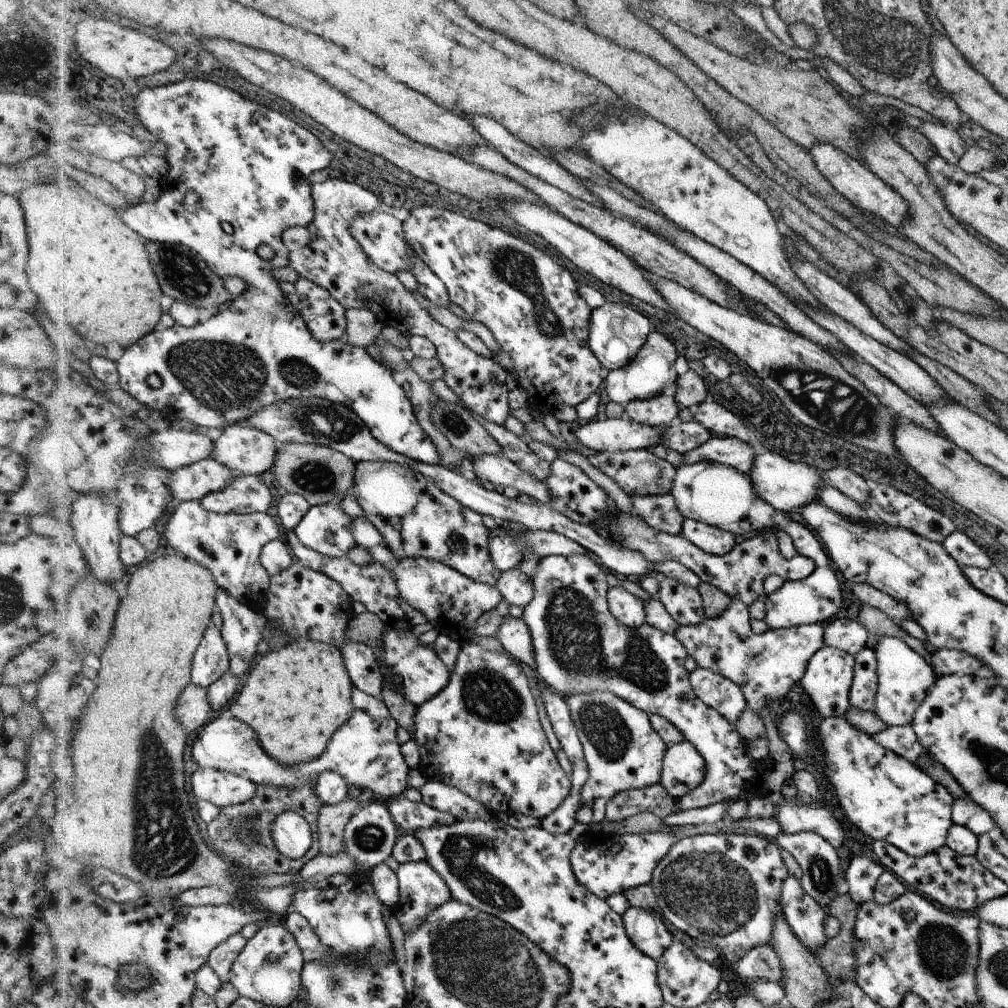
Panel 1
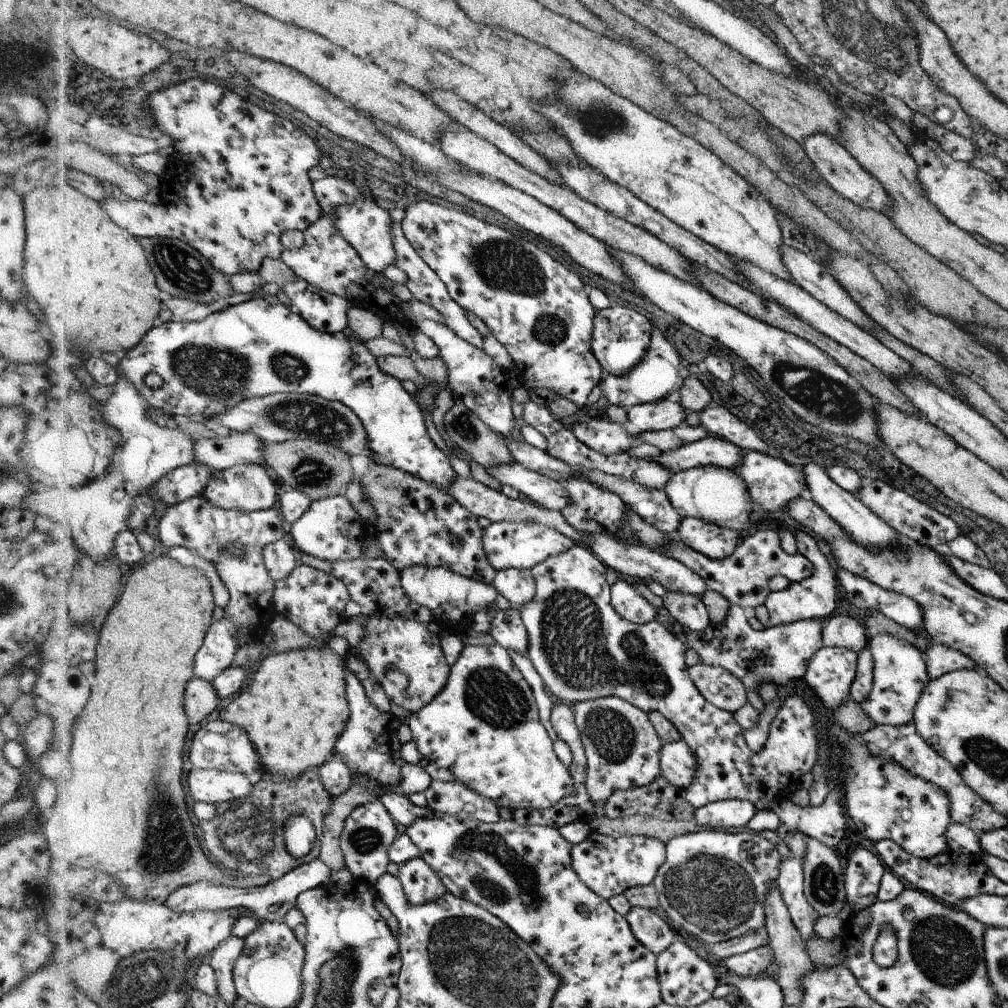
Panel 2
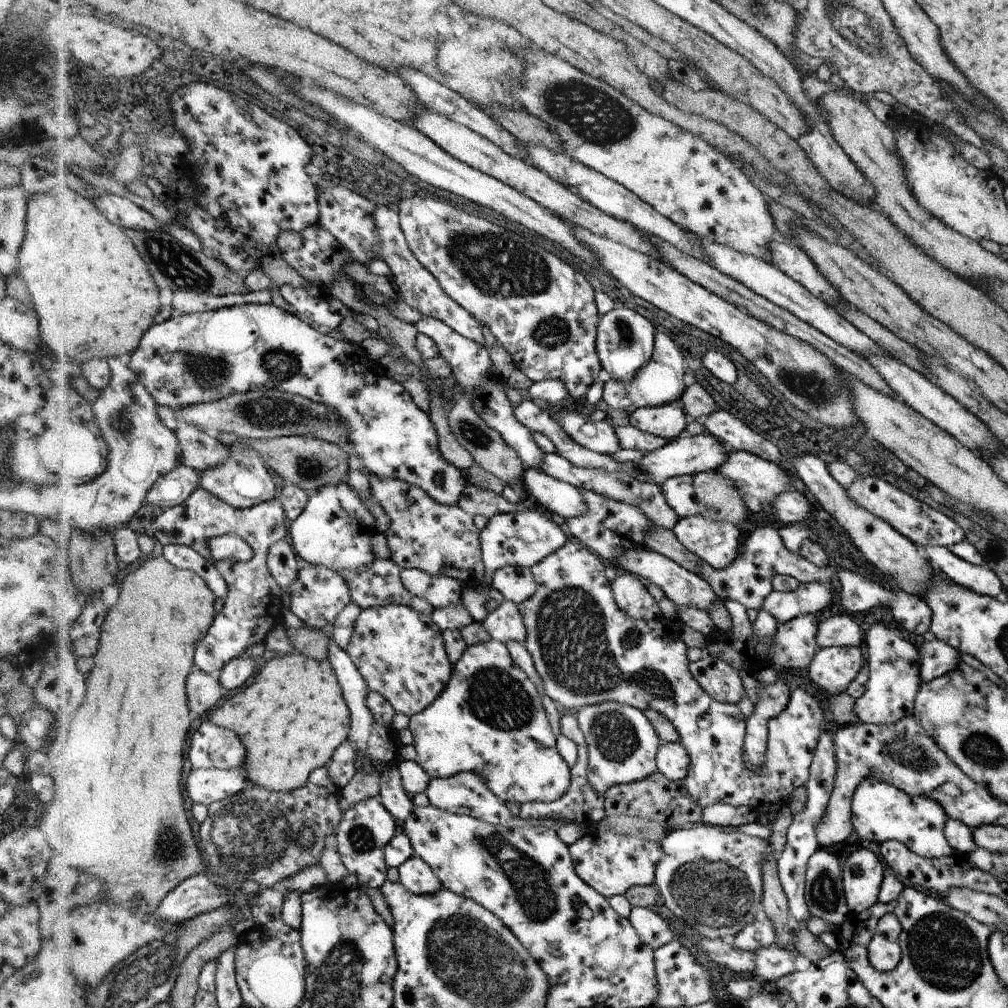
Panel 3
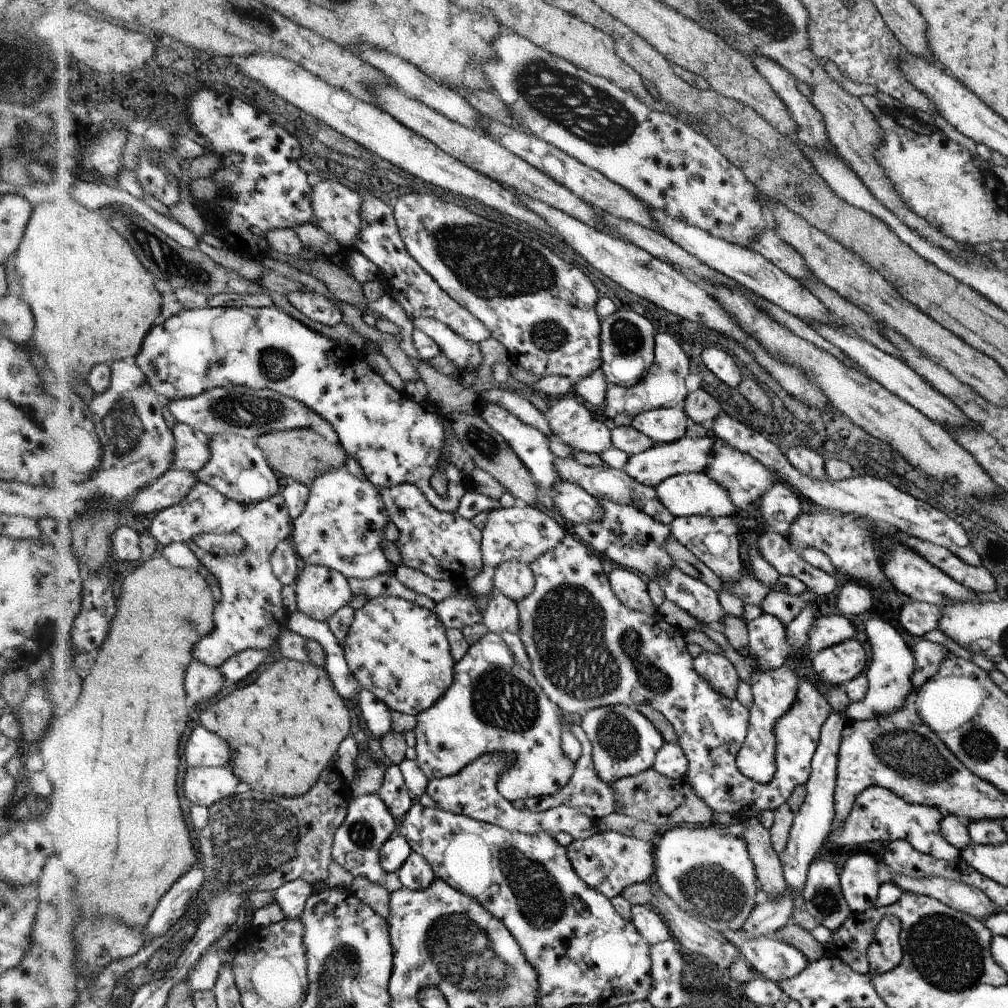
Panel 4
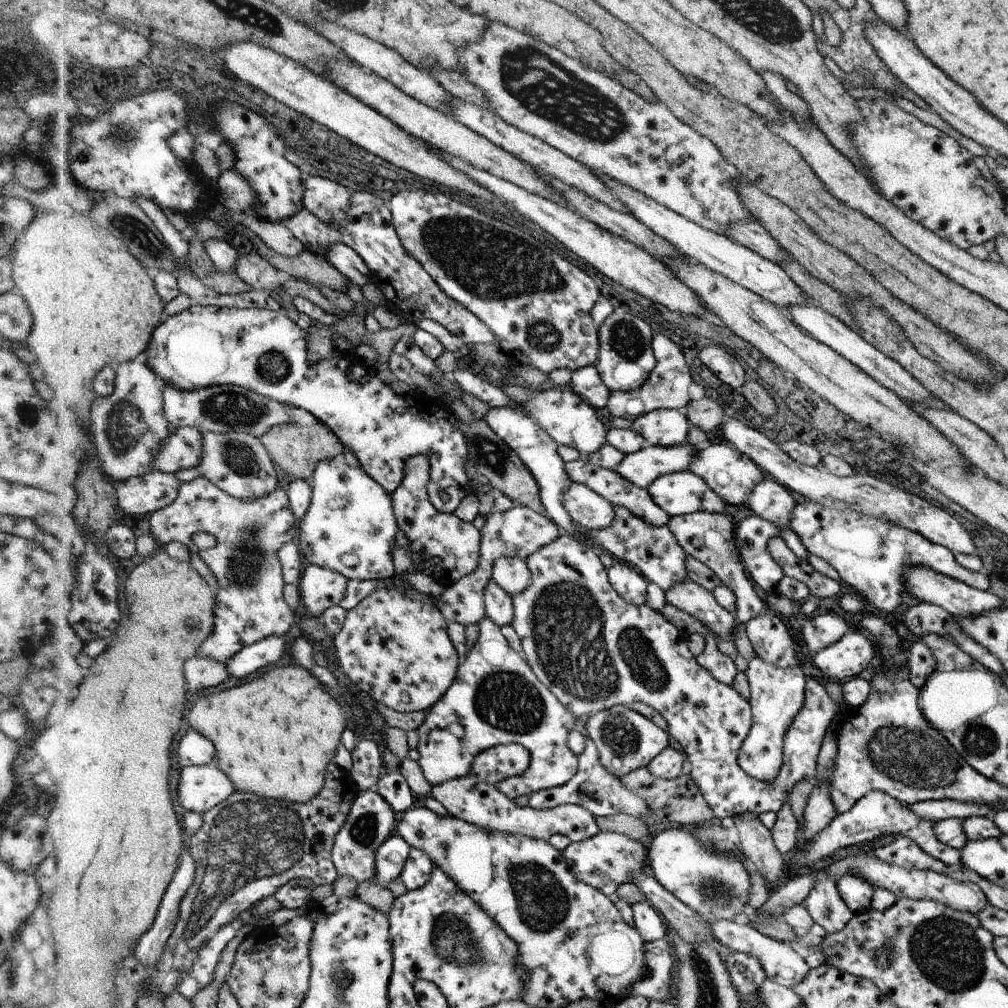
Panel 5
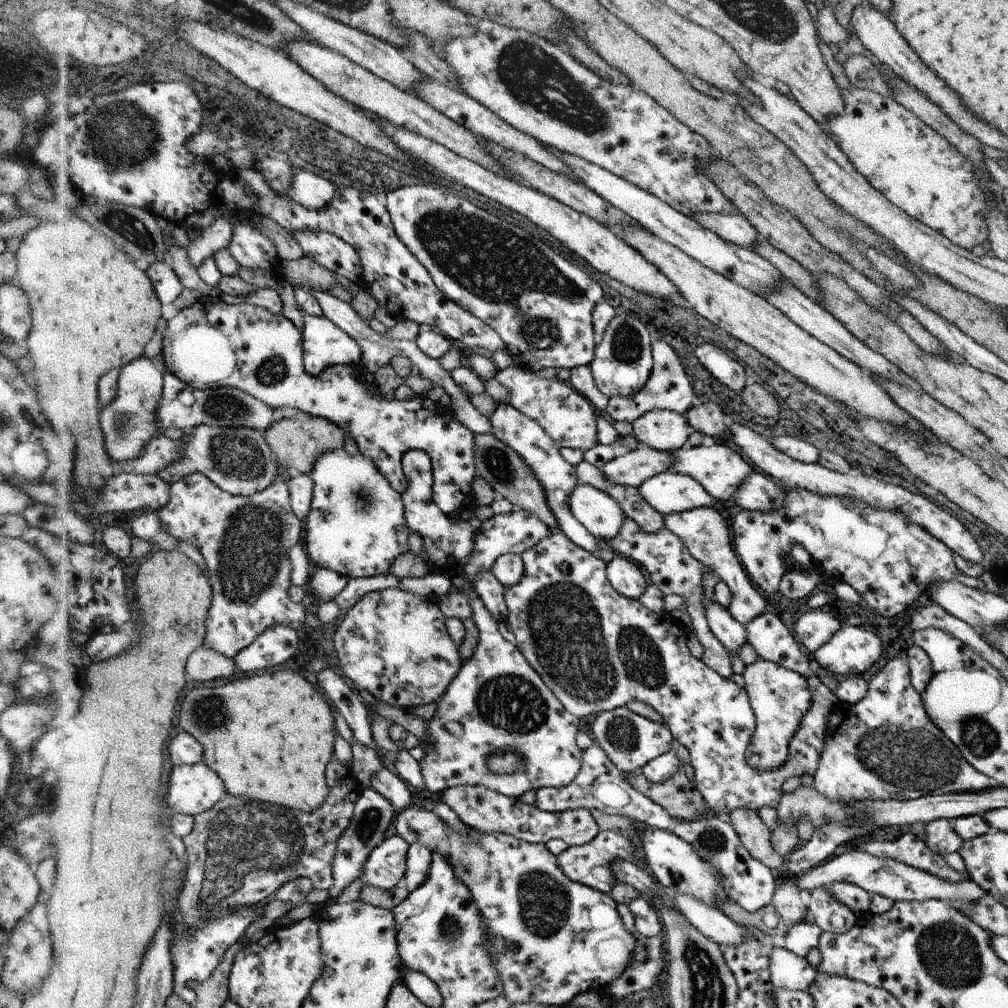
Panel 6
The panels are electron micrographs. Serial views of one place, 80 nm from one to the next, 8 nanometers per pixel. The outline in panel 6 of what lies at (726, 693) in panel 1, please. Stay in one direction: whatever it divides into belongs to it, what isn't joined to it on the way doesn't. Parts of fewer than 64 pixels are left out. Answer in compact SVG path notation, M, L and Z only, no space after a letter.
M626 517L620 532L612 540L608 540L605 546L614 550L617 555L628 558L638 565L648 577L648 582L656 586L663 595L678 595L680 598L684 598L691 619L691 632L694 632L700 644L704 647L702 662L708 668L712 668L714 672L718 672L720 676L730 678L734 672L732 671L729 652L710 630L708 620L706 620L706 612L704 612L704 604L702 604L705 597L702 580L704 580L704 572L708 568L690 555L686 546L682 544L682 540L665 527L659 532L654 532L654 534L646 534L639 529L634 520Z

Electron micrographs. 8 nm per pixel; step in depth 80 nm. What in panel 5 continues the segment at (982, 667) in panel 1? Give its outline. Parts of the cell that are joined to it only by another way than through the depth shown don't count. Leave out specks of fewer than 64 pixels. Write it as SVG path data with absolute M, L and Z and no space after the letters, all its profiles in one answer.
M920 641L909 649L907 656L910 681L921 690L936 671L937 660L934 660L934 652Z

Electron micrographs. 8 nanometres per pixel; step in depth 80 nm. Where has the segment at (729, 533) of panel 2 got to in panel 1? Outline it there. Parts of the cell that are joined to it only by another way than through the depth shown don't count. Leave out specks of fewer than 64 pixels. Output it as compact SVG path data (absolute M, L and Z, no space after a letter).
M685 519L680 532L688 542L710 555L724 556L733 551L736 544L732 532L693 519Z

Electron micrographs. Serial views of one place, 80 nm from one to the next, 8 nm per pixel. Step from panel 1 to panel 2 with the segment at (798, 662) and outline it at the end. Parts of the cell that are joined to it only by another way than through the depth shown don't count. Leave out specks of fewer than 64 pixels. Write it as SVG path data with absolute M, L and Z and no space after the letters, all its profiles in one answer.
M730 603L724 624L711 626L704 632L688 632L686 643L700 656L702 664L720 666L742 680L746 691L756 690L764 680L776 687L796 679L802 679L812 659L824 647L824 622L820 620L796 620L791 624L768 627L758 631L750 624L752 611Z

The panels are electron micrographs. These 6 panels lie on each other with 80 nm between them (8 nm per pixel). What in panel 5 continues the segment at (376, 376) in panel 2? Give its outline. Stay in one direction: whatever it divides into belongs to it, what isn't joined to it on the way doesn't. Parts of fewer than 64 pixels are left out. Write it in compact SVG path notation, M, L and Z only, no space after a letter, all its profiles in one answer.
M194 304L189 310L170 317L154 332L154 340L146 350L149 358L146 364L152 366L158 376L162 376L162 380L174 384L180 390L193 392L214 386L238 385L270 400L296 404L310 410L338 436L342 444L346 444L346 449L356 454L366 473L390 493L397 491L404 482L406 460L410 460L412 454L424 454L430 462L429 498L434 508L441 512L454 513L454 508L448 508L440 494L446 492L446 488L450 488L454 482L464 488L468 486L464 462L468 460L466 454L469 445L447 406L413 393L406 397L396 395L388 384L376 376L375 368L366 365L356 352L342 352L340 358L308 362L308 331L284 311Z

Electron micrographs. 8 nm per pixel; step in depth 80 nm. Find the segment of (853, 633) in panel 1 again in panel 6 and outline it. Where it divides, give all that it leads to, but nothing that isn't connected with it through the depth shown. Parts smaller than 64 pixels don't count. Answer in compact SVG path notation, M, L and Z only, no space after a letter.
M810 610L794 624L794 635L798 636L802 645L814 653L832 638L834 632L840 630L842 624L829 612Z

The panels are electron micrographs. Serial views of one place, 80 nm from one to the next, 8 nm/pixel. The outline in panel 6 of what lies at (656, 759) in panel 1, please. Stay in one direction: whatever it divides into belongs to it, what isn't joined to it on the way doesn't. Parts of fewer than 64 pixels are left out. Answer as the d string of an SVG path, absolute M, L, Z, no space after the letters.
M627 706L617 707L612 711L602 712L590 724L590 736L614 762L623 776L641 770L648 762L673 750L675 739L665 724L649 720L635 714Z

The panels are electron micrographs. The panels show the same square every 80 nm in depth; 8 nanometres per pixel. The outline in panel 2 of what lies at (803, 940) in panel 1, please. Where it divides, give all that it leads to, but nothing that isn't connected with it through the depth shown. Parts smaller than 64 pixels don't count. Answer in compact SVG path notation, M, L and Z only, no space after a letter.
M794 830L788 834L788 848L791 855L781 864L778 890L787 904L790 918L798 932L805 938L814 938L814 922L818 912L808 904L804 894L804 870L802 858L806 856L806 838L809 836Z

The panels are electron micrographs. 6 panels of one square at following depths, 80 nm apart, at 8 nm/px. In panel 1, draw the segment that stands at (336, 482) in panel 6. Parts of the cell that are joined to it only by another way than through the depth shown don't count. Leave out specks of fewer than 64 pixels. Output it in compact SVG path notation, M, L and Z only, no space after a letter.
M338 502L311 507L306 519L294 529L306 548L328 556L328 558L346 557L348 548L352 548L354 534L350 532L352 518L338 506Z

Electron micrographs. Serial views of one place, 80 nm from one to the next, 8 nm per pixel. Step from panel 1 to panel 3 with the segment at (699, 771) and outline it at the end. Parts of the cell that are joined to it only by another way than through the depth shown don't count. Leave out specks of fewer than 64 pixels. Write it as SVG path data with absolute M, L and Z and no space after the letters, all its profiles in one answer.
M680 742L661 744L657 752L657 770L672 781L684 781L690 769L688 752Z

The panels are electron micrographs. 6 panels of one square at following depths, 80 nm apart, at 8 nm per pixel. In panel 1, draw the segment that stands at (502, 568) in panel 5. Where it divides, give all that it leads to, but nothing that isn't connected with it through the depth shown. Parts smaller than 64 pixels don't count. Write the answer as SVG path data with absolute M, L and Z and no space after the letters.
M509 569L501 572L501 579L495 585L505 597L505 605L521 607L524 609L534 596L533 582L520 570Z

